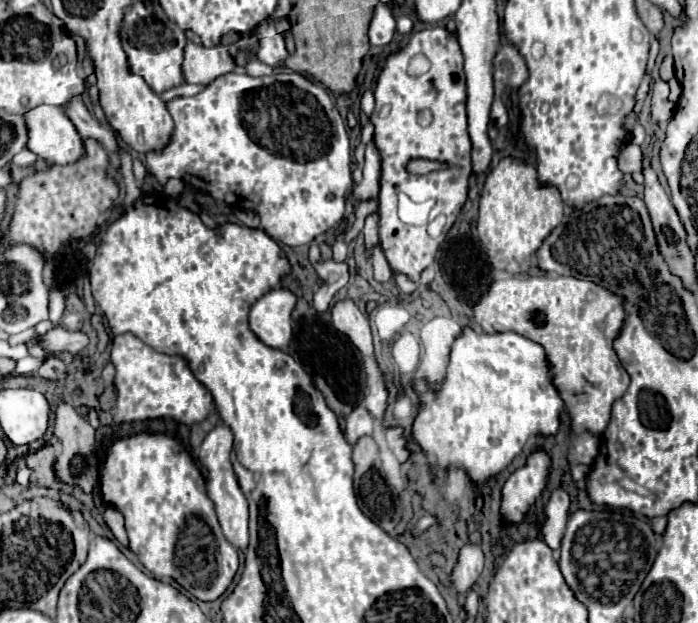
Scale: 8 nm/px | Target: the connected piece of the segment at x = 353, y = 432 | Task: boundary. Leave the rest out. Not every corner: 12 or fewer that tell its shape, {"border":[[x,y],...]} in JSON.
{"border":[[364,407],[346,419],[346,439],[354,445],[372,435],[376,421]]}

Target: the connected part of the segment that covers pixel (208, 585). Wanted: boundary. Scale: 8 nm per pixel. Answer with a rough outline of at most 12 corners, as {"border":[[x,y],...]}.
{"border":[[116,439],[102,499],[154,577],[214,601],[238,571],[178,439]]}

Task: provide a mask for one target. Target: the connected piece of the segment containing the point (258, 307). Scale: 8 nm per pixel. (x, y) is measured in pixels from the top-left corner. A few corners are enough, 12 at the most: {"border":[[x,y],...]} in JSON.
{"border":[[272,289],[250,309],[250,329],[268,347],[292,339],[296,295]]}

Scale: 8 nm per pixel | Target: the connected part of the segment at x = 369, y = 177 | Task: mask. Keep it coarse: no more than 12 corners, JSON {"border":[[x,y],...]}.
{"border":[[366,143],[364,179],[354,185],[354,201],[376,199],[380,153]]}

